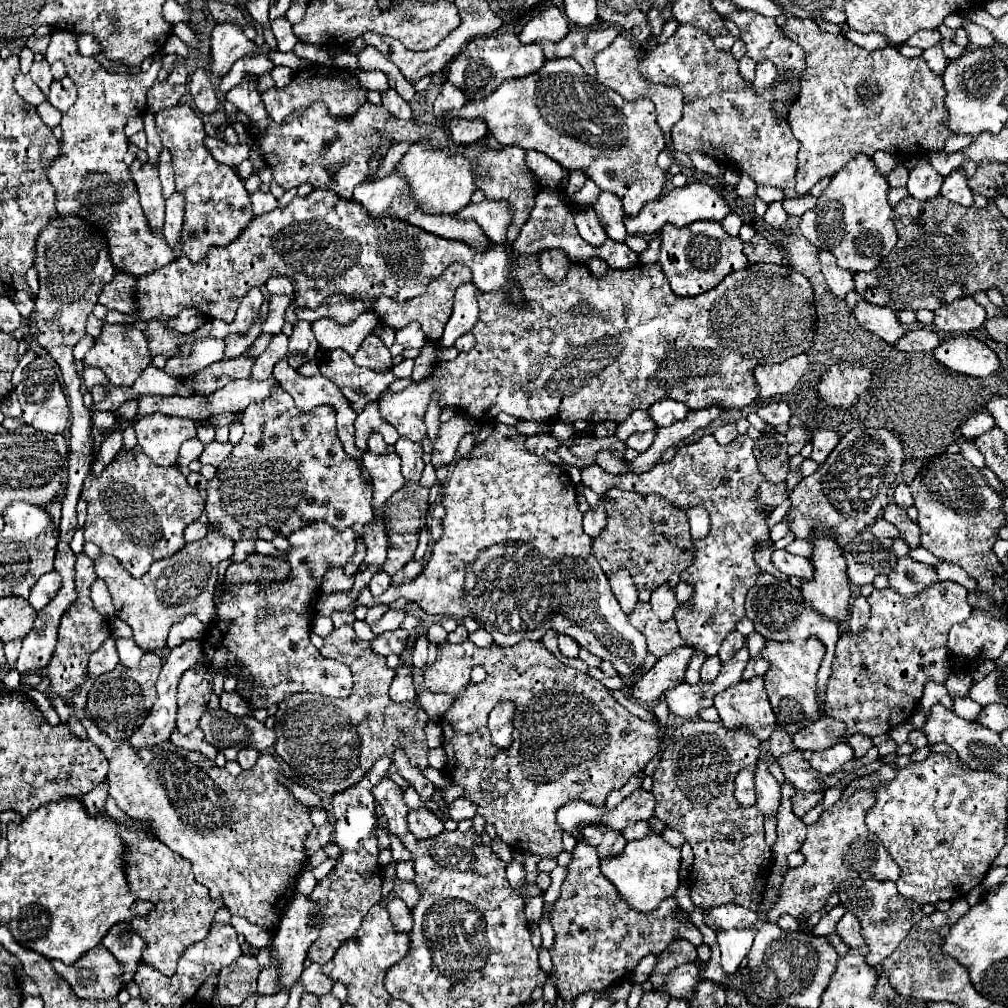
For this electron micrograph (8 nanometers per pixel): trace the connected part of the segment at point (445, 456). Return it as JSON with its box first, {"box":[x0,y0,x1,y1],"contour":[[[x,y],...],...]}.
{"box":[430,415,472,469],"contour":[[[456,415],[454,419],[450,419],[448,423],[440,423],[438,429],[438,437],[432,441],[432,455],[430,455],[430,463],[434,469],[438,467],[446,467],[454,461],[454,453],[456,447],[462,439],[464,433],[472,431],[472,419],[468,415]]]}

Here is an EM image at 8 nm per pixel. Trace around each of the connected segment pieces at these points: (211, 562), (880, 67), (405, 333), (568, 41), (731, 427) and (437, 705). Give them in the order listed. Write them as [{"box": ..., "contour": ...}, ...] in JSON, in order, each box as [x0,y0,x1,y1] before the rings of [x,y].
[{"box":[94,531,232,651],"contour":[[[208,531],[204,539],[186,543],[186,547],[176,555],[156,561],[140,579],[134,579],[112,555],[100,555],[94,561],[94,571],[96,577],[108,585],[116,615],[132,627],[136,645],[144,647],[144,651],[152,651],[166,645],[170,625],[182,621],[184,615],[198,615],[202,623],[210,623],[214,619],[216,609],[212,595],[218,579],[218,565],[224,559],[230,559],[230,555],[232,541],[224,535],[218,535],[218,531]]]},{"box":[780,17,952,195],"contour":[[[788,17],[780,27],[784,37],[798,43],[806,53],[806,69],[802,71],[802,89],[796,103],[790,107],[788,125],[794,137],[800,141],[798,151],[798,173],[796,191],[800,195],[808,193],[822,177],[834,177],[850,159],[858,153],[874,155],[876,151],[888,151],[896,157],[922,159],[934,151],[944,149],[946,139],[952,131],[946,127],[946,89],[942,79],[938,79],[926,65],[924,59],[908,59],[896,47],[884,47],[866,51],[846,39],[844,35],[834,35],[818,27],[814,21]]]},{"box":[396,323,426,349],"contour":[[[410,323],[396,331],[396,343],[400,343],[404,349],[420,349],[426,343],[426,337],[418,323]]]},{"box":[544,27,618,77],"contour":[[[616,27],[570,31],[560,43],[544,43],[544,55],[546,55],[546,59],[572,57],[584,67],[586,75],[594,77],[592,59],[596,57],[598,51],[606,49],[616,37],[618,37]]]},{"box":[714,423,738,445],"contour":[[[726,423],[726,425],[722,425],[722,427],[718,427],[718,429],[714,431],[714,437],[716,437],[716,441],[718,441],[720,445],[728,445],[730,441],[736,439],[736,435],[738,435],[736,423]]]},{"box":[417,688,456,721],"contour":[[[422,688],[421,692],[417,695],[417,699],[428,717],[440,721],[440,715],[450,707],[448,701],[456,699],[456,695],[434,694],[428,691],[428,689]]]}]

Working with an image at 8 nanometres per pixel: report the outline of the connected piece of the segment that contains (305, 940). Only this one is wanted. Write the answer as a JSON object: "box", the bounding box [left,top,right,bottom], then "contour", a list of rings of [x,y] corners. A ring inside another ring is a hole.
{"box":[274,893,322,987],"contour":[[[294,893],[290,903],[286,905],[282,923],[278,927],[278,933],[274,935],[274,957],[282,963],[282,987],[292,987],[300,973],[304,971],[302,961],[306,959],[308,947],[314,943],[314,939],[318,939],[320,915],[322,915],[320,905],[302,893]]]}

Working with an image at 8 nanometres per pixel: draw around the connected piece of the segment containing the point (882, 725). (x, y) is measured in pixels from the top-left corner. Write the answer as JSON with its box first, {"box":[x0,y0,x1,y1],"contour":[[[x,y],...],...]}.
{"box":[826,581,972,737],"contour":[[[952,581],[934,583],[912,597],[900,595],[890,587],[874,589],[868,597],[868,603],[872,609],[872,617],[864,631],[860,635],[852,635],[848,631],[838,639],[832,675],[826,685],[826,715],[842,719],[846,723],[846,735],[864,733],[868,737],[876,737],[882,733],[890,733],[896,725],[910,719],[920,703],[922,689],[928,681],[948,679],[948,631],[956,621],[966,621],[972,613],[972,607],[968,603],[966,587]]]}

